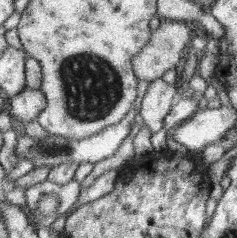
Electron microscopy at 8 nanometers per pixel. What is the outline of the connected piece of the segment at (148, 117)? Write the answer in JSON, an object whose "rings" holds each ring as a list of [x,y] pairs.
{"rings":[[[162,78],[149,82],[148,91],[137,112],[151,134],[164,128],[165,117],[179,97],[177,88],[176,84],[168,84]]]}

